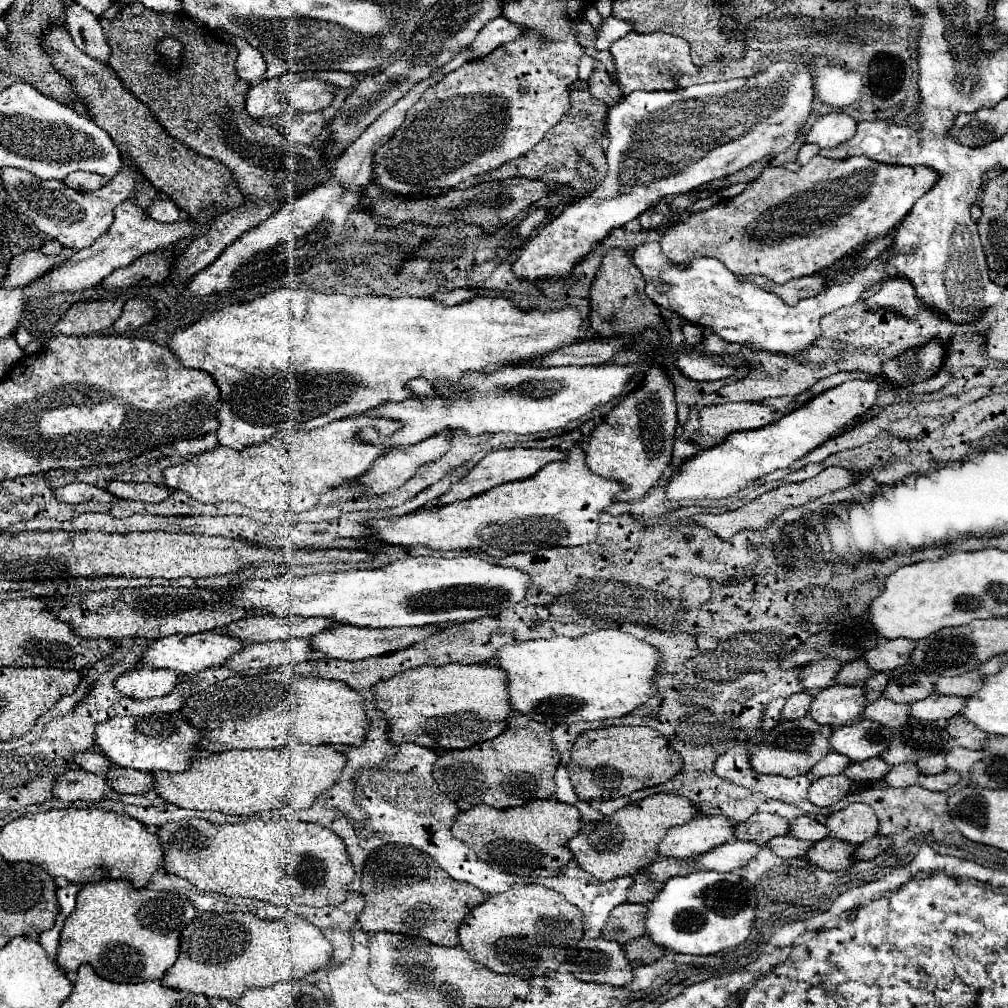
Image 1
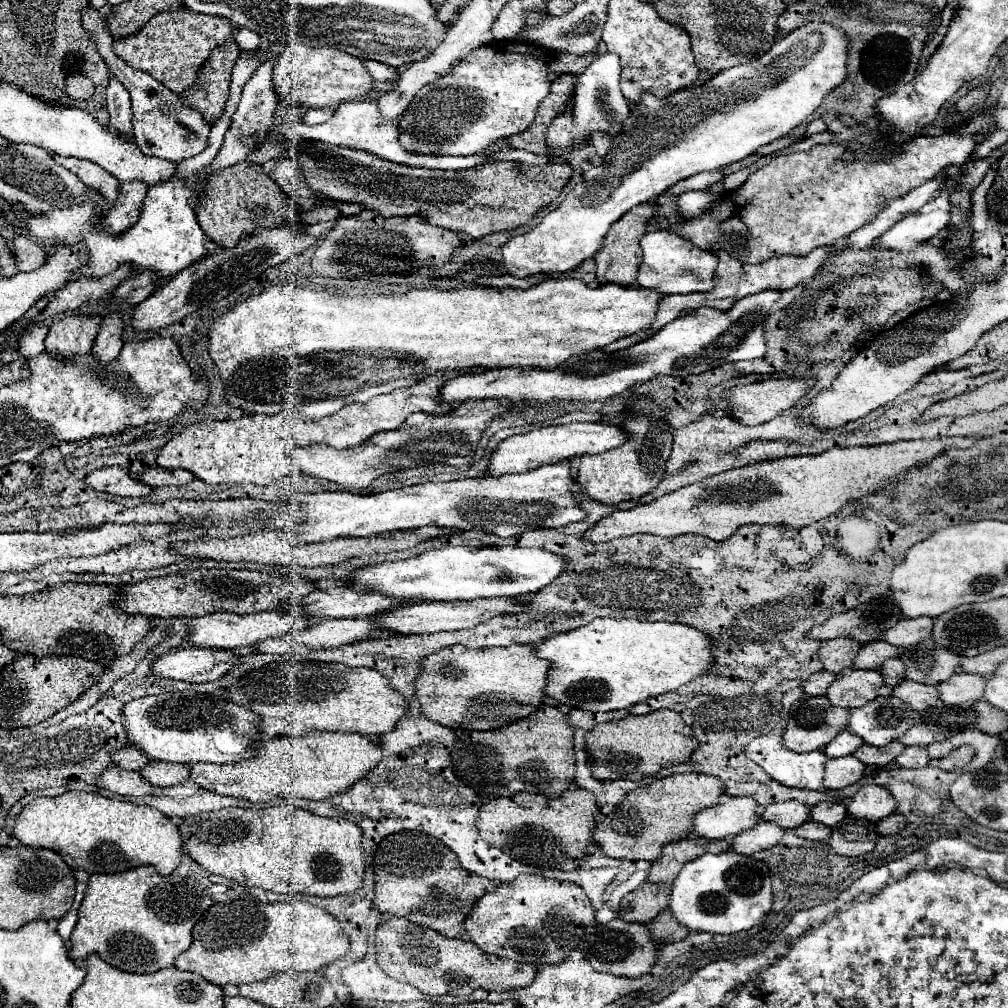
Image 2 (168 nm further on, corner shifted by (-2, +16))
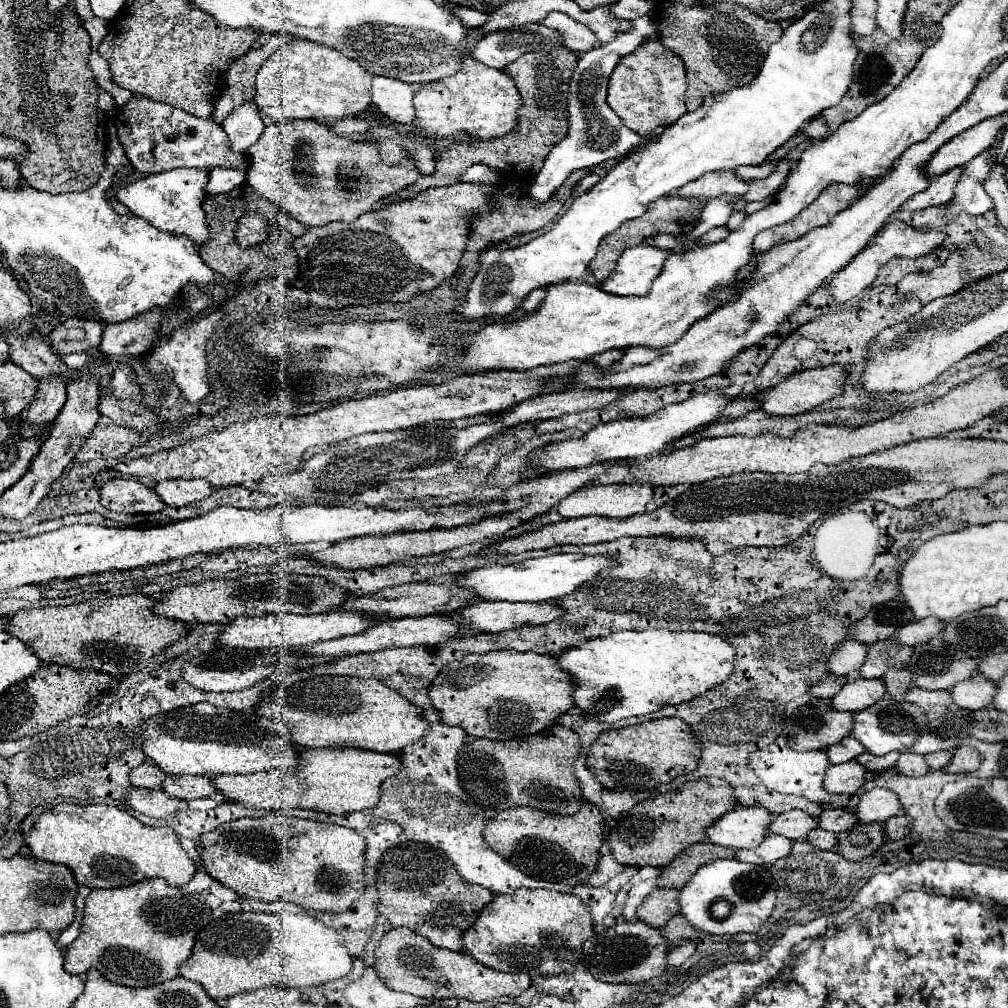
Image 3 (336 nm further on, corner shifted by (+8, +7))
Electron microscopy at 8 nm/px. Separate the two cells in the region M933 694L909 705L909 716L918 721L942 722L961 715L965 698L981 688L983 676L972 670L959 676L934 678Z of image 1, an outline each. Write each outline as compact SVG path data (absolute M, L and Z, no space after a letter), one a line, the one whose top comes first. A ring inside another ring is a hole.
M972 670L959 676L934 678L933 693L938 696L957 696L969 698L981 688L983 676L977 670Z
M930 694L923 700L915 700L909 705L909 716L918 721L942 722L961 715L964 698Z

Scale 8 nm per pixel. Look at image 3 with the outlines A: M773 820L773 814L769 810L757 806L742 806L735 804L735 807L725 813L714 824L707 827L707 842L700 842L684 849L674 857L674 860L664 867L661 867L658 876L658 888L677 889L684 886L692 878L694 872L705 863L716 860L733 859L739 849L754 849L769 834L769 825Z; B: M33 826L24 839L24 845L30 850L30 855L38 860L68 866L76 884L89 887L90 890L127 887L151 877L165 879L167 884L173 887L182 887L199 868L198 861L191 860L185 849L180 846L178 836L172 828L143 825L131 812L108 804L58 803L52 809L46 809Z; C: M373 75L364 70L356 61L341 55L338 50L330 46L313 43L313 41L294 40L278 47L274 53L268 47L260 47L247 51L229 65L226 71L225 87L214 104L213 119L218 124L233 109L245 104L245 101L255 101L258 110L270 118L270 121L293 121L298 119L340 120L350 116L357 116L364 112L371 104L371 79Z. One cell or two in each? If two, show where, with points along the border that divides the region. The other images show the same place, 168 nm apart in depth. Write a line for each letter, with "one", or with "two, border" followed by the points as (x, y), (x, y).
A: two, border (707, 842), (730, 846), (736, 850)
B: one
C: two, border (272, 53), (255, 74), (253, 99)

